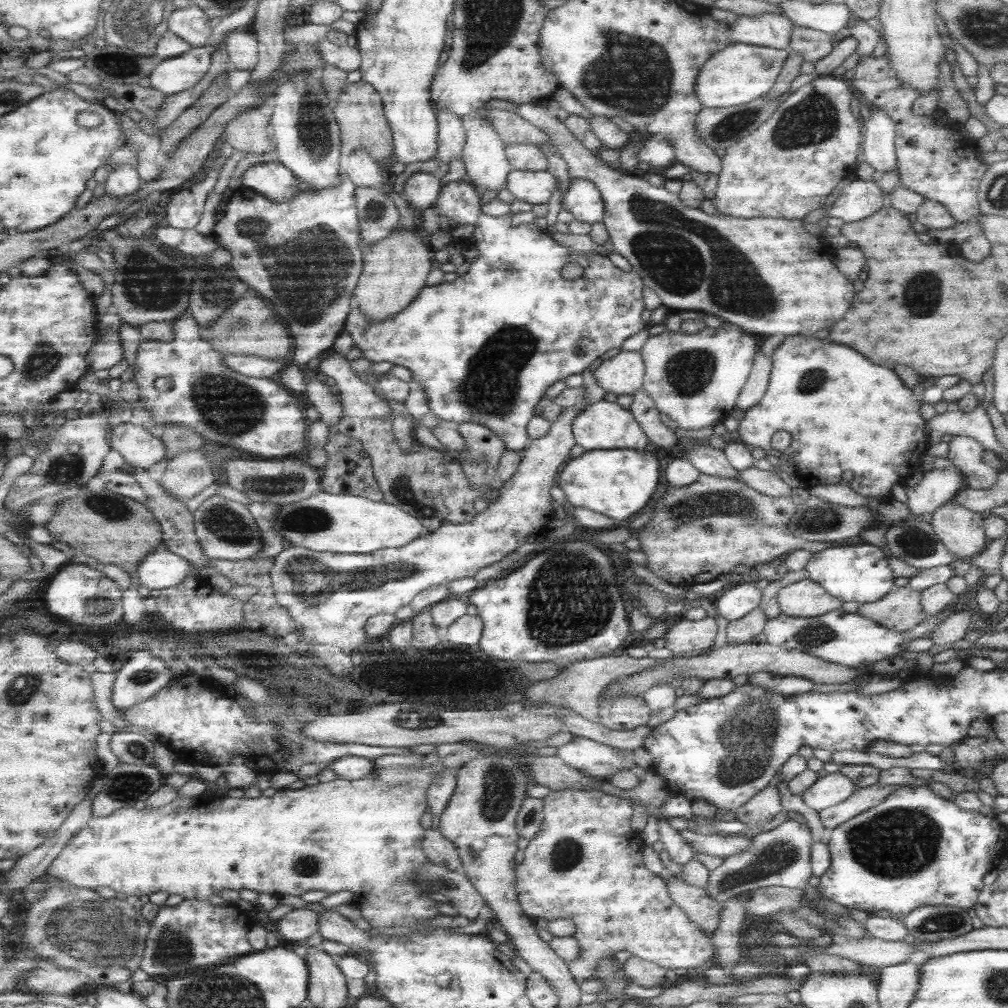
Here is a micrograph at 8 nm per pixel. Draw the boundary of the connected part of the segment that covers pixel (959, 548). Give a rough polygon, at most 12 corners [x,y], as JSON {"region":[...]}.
{"region":[[951,498],[927,519],[956,559],[988,544],[981,513]]}

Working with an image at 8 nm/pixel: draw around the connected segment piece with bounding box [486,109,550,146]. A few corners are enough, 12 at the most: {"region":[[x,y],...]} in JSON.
{"region":[[506,110],[486,113],[509,144],[550,142],[542,130]]}

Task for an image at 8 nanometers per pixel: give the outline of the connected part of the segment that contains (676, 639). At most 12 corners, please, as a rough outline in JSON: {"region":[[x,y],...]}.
{"region":[[713,616],[682,618],[665,634],[674,652],[712,648],[718,624]]}

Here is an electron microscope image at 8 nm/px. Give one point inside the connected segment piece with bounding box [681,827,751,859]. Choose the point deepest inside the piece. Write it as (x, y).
(720, 846)

